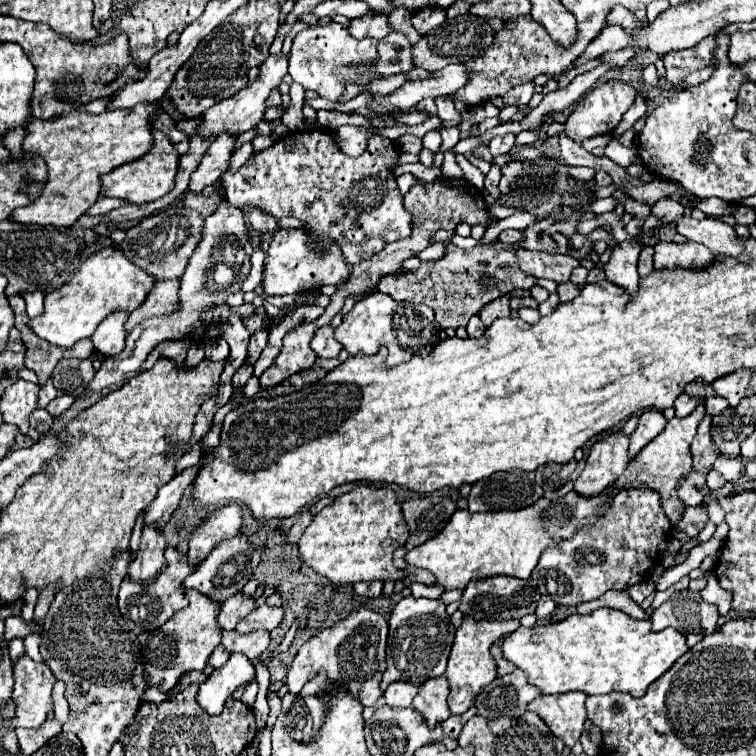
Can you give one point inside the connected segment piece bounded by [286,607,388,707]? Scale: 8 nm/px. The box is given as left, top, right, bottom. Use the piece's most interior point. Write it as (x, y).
(353, 652)

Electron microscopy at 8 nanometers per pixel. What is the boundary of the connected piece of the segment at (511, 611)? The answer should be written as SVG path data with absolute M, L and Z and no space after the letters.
M496 575L488 579L474 579L468 583L462 595L460 611L476 621L490 621L490 619L522 619L528 613L536 611L540 599L540 591L528 579L516 579L510 575Z

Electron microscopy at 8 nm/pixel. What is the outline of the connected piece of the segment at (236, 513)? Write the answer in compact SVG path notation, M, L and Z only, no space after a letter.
M232 503L216 509L206 517L202 525L198 525L190 537L188 561L200 563L208 557L208 553L220 543L220 539L228 539L236 535L242 527L242 507Z

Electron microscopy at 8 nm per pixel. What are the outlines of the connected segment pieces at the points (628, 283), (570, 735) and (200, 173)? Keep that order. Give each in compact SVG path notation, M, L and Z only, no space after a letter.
M626 239L626 241L618 243L612 249L610 259L604 263L606 279L616 283L618 287L624 287L624 291L628 291L628 293L636 293L638 281L640 281L636 263L638 263L640 251L642 251L642 245L636 239Z
M562 693L562 695L540 695L528 705L528 711L536 711L550 731L560 737L568 747L572 747L582 731L586 721L584 693Z
M218 135L212 141L212 145L208 147L208 151L204 153L202 163L198 165L198 169L190 177L188 191L202 193L204 187L212 185L228 169L234 141L236 141L236 135Z

